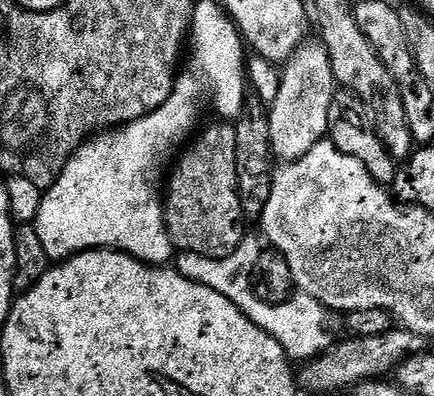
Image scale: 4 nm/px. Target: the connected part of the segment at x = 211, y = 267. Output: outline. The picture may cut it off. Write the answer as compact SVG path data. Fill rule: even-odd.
M240 242L238 248L234 248L234 252L230 252L230 256L225 258L177 253L174 258L175 269L198 284L214 288L214 292L222 292L222 296L226 296L226 300L238 307L251 322L258 324L270 336L274 336L274 340L282 344L293 363L303 364L327 352L334 345L332 330L328 327L329 308L314 296L299 292L293 293L287 302L277 306L259 298L254 289L254 253L252 254L250 242Z

